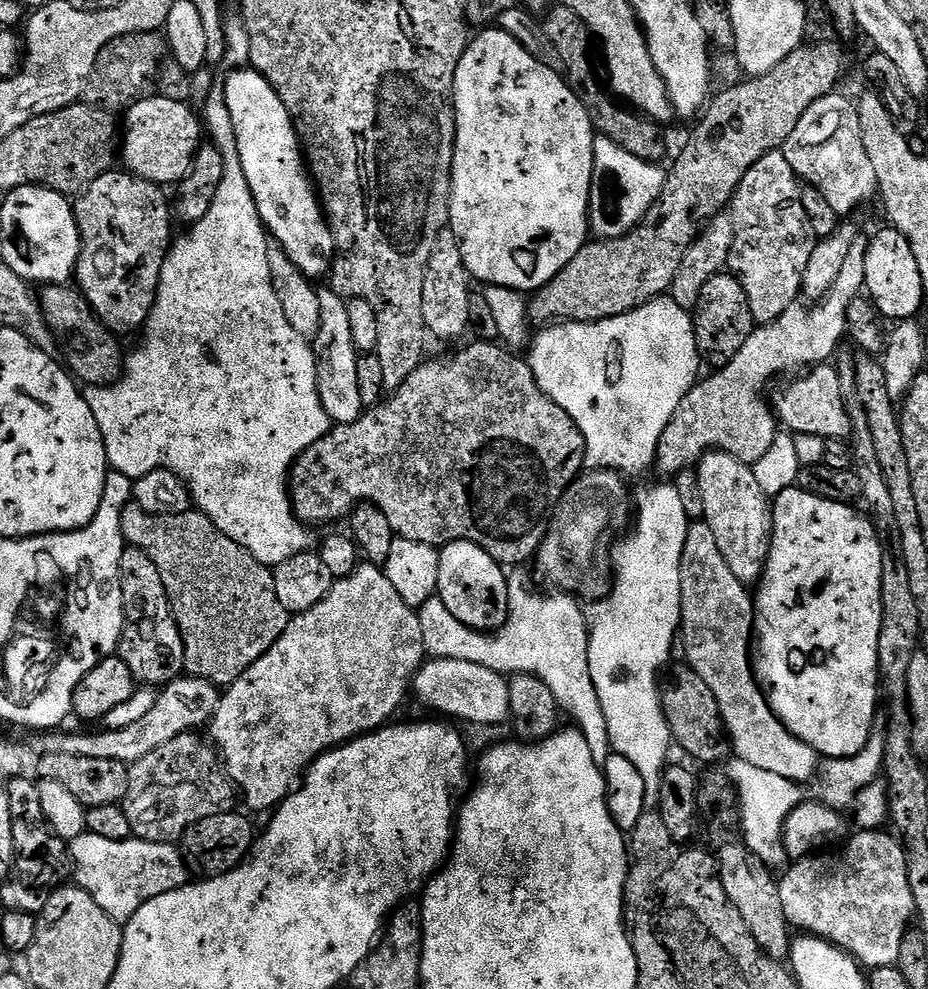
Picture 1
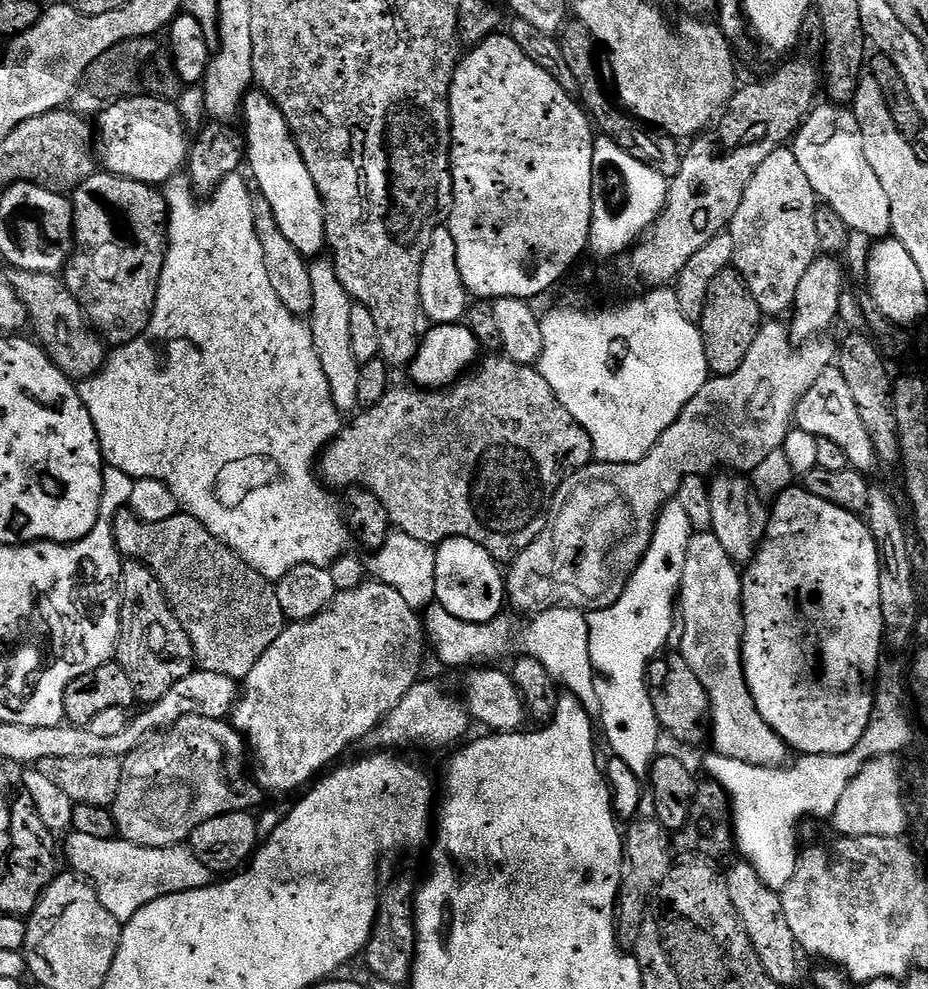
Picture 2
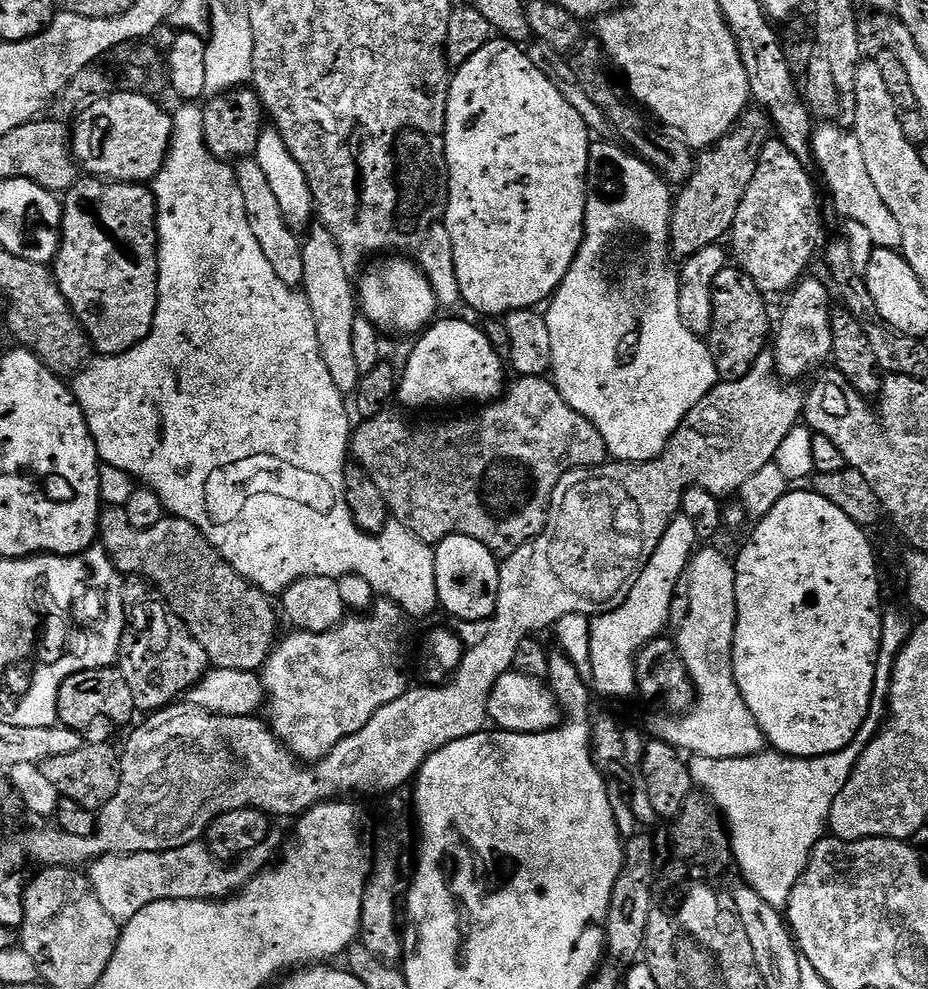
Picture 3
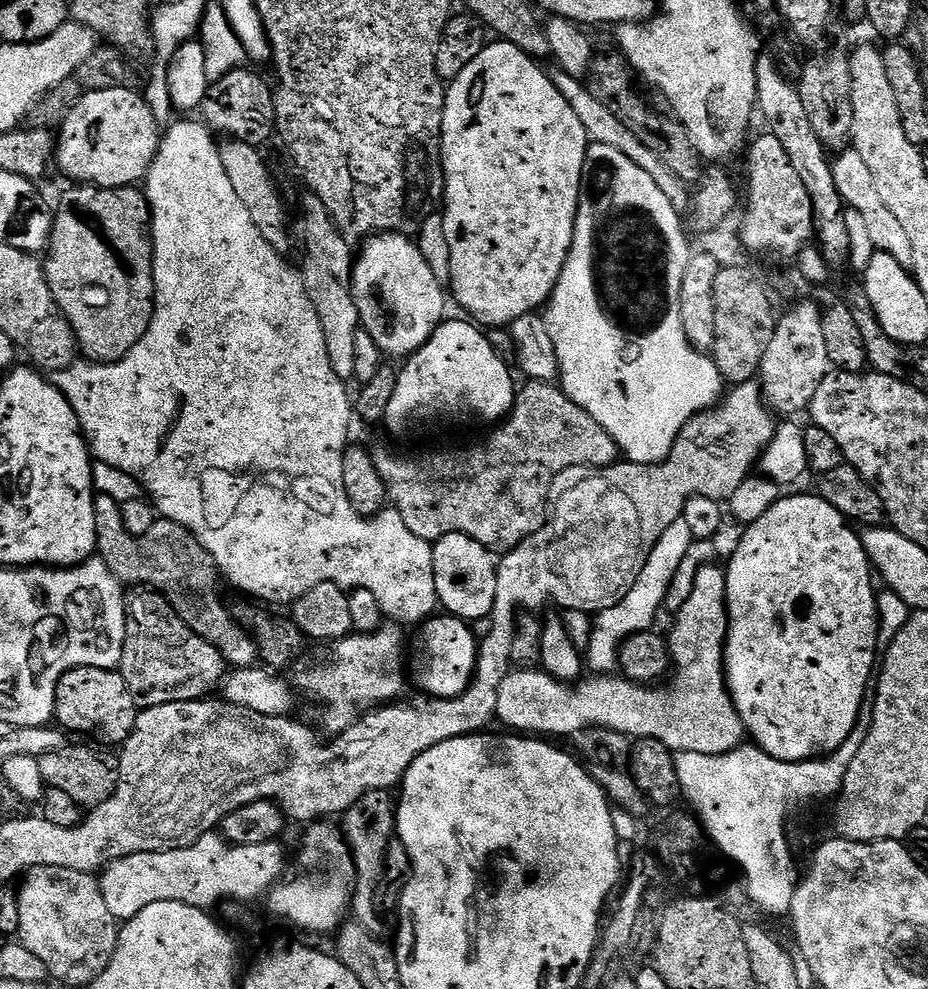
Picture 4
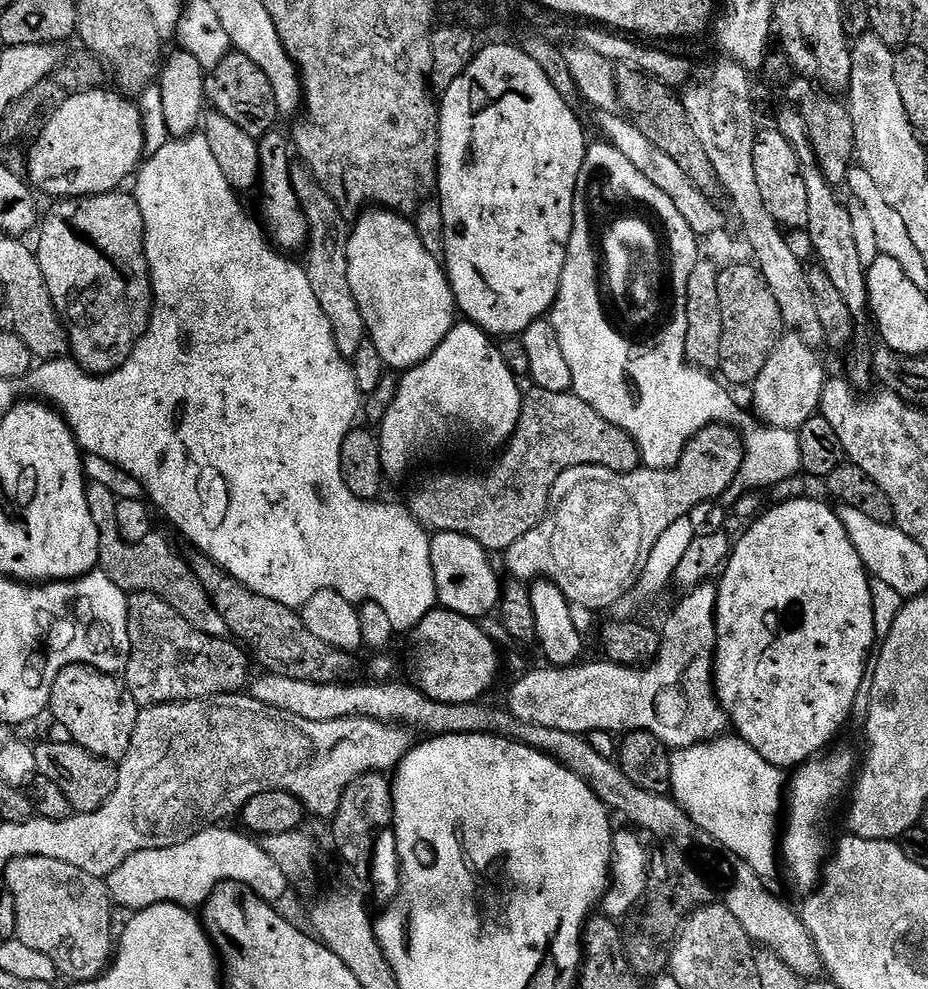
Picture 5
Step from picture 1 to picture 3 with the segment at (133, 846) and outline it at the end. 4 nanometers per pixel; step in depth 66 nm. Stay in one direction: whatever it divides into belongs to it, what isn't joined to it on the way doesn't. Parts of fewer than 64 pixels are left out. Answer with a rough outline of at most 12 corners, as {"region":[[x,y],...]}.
{"region":[[269,834],[217,860],[204,842],[100,856],[86,875],[123,926],[154,902],[222,900],[273,863]]}

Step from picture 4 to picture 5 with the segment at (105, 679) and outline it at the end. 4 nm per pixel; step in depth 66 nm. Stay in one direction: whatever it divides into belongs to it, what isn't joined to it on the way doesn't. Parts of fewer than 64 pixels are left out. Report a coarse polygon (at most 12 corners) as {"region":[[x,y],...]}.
{"region":[[72,664],[50,716],[71,743],[119,762],[141,705],[123,679]]}

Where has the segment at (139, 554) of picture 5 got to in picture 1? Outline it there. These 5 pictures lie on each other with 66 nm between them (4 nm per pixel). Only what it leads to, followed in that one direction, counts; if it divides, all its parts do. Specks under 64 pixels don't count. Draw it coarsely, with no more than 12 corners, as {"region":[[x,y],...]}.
{"region":[[122,510],[184,672],[232,684],[286,630],[273,569],[198,510]]}

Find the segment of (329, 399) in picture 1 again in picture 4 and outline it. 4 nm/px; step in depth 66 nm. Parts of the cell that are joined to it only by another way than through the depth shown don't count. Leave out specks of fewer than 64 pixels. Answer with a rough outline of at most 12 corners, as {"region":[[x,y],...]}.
{"region":[[304,194],[302,275],[340,380],[362,328],[353,245]]}

